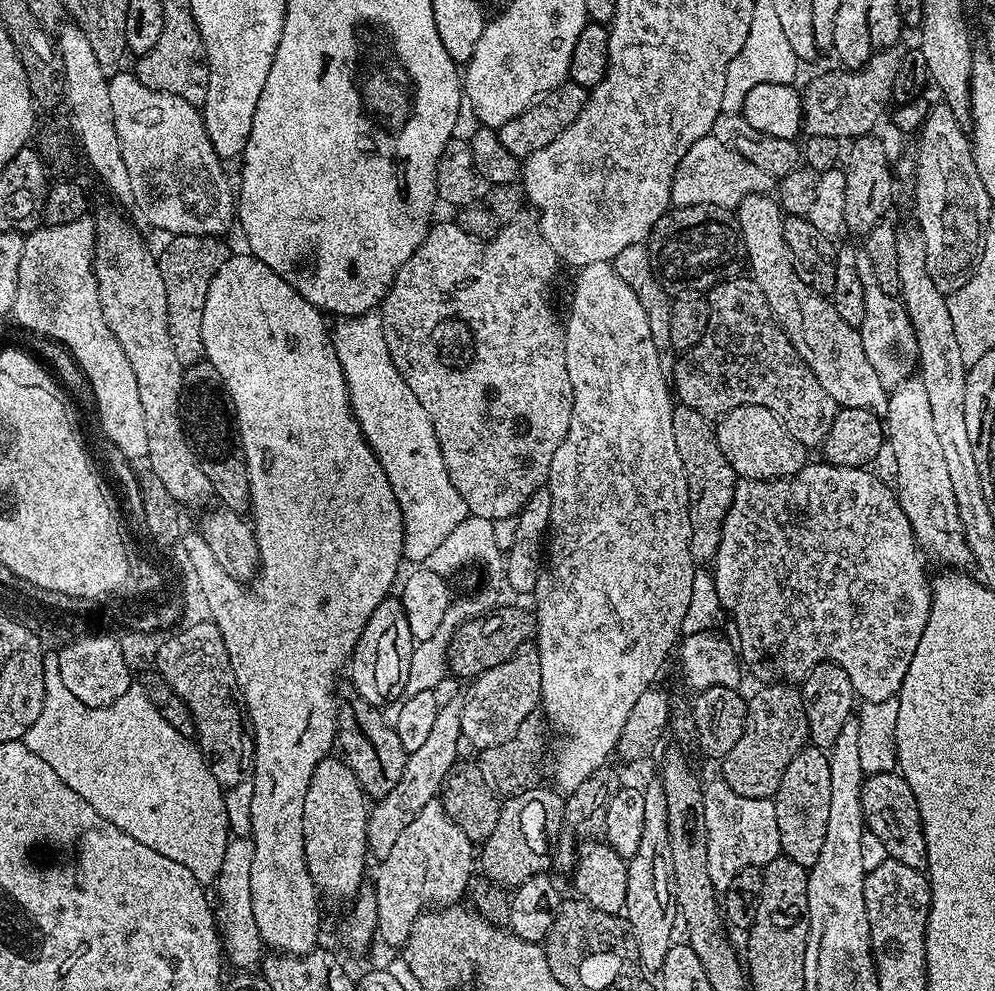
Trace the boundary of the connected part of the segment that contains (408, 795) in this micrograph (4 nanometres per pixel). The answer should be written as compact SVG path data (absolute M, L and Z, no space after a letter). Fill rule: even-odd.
M441 703L436 710L434 727L417 750L407 753L402 770L402 776L390 790L388 795L379 797L368 811L367 840L369 853L378 860L390 854L390 849L402 831L410 826L419 810L435 801L444 785L446 774L459 759L458 744L461 744L460 734L460 704Z

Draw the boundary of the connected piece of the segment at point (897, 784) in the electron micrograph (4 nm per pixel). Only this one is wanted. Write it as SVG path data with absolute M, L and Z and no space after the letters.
M899 771L865 775L862 786L862 814L867 831L871 835L873 832L880 839L881 846L888 851L885 853L891 859L902 862L902 866L927 869L926 838L918 810L918 798L914 798L914 790L910 790L906 778Z

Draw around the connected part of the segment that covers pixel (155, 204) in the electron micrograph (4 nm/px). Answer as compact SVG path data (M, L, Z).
M120 70L109 79L110 102L114 109L114 126L118 130L118 142L122 142L122 158L126 158L126 170L130 173L130 190L132 191L131 203L136 204L140 211L140 216L152 228L161 228L162 231L168 232L172 236L219 236L225 235L224 231L228 227L233 227L234 221L238 216L238 200L234 195L234 184L228 181L228 176L224 173L226 168L225 161L220 159L220 155L214 150L210 142L210 134L206 134L206 126L201 109L197 105L186 102L174 94L166 94L158 90L150 90L138 82L138 78L131 71L124 72Z

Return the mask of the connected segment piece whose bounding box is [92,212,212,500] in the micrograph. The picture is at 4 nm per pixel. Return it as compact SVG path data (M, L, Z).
M95 213L94 223L96 252L92 256L92 269L96 275L98 302L102 306L102 318L106 318L106 326L110 326L110 334L118 338L118 346L122 346L122 354L126 354L130 370L134 370L134 382L138 384L138 399L142 402L142 415L146 422L147 467L158 474L159 481L173 498L200 500L209 497L212 494L210 478L202 474L202 466L198 466L184 431L184 423L180 420L180 391L184 368L170 347L170 330L166 314L166 282L162 282L157 257L144 245L143 238L118 213Z

